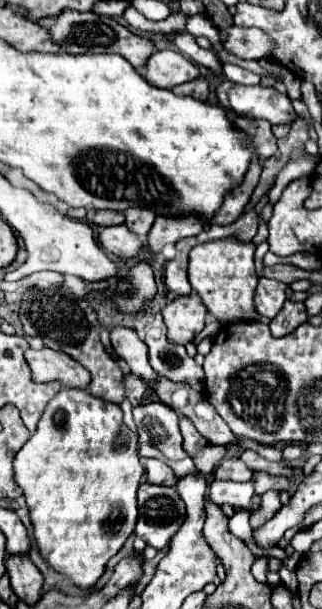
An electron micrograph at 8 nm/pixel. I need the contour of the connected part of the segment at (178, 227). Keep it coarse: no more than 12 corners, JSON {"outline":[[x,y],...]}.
{"outline":[[194,213],[158,215],[148,245],[152,253],[170,241],[202,233]]}

